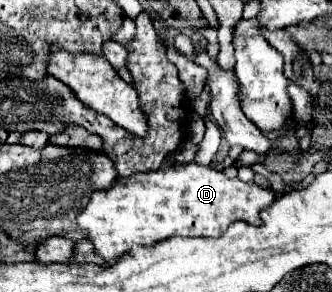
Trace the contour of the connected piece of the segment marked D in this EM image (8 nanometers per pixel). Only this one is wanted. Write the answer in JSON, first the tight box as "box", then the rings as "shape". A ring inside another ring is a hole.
{"box":[78,163,274,263],"shape":[[[184,163],[168,169],[158,169],[150,173],[136,173],[130,177],[118,177],[114,185],[106,191],[96,191],[88,201],[86,209],[78,215],[78,225],[88,231],[88,239],[94,243],[96,253],[108,263],[120,261],[134,247],[152,247],[158,241],[170,237],[218,237],[222,235],[234,221],[246,221],[252,225],[260,223],[260,211],[274,201],[274,191],[260,187],[256,183],[244,183],[238,177],[228,179],[224,173],[202,167],[194,163]]]}

